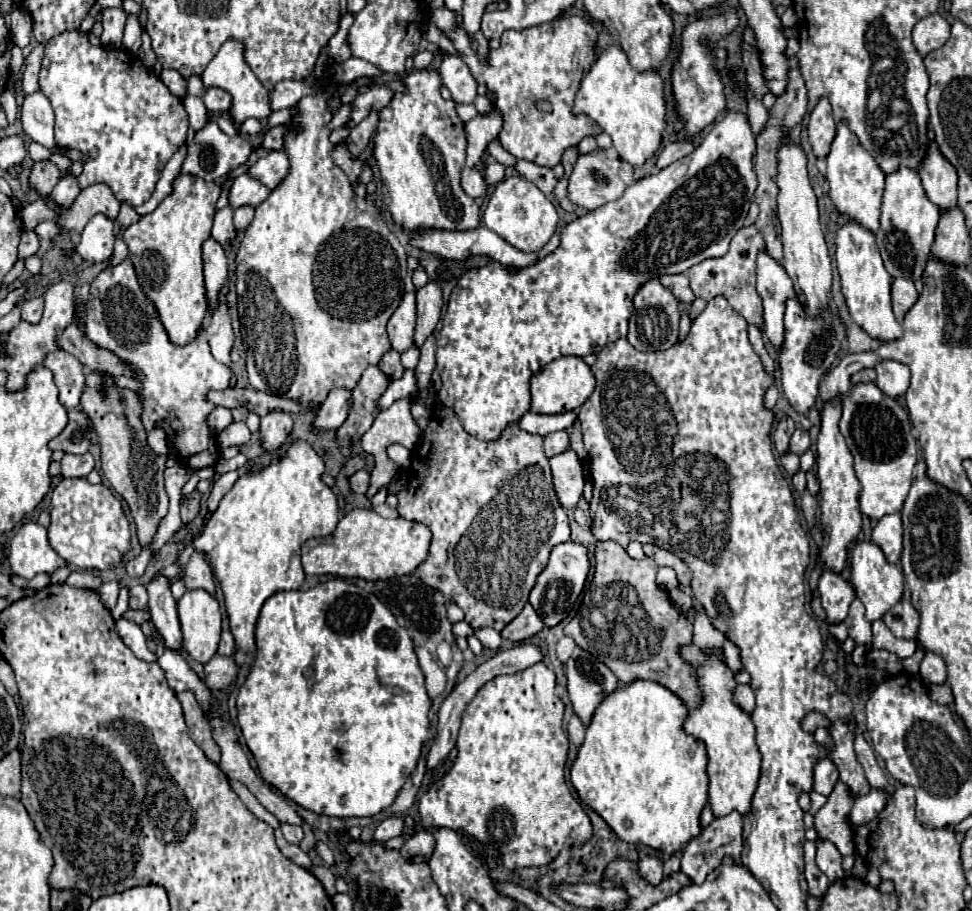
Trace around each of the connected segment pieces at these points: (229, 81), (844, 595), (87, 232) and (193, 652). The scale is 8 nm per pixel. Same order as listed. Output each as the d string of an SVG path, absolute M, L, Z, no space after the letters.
M227 40L217 56L209 62L201 76L203 84L209 88L221 88L231 94L231 108L229 116L233 122L241 124L247 118L257 118L257 120L267 120L271 116L271 106L269 106L269 92L265 86L257 80L257 76L251 72L251 68L243 60L243 46L235 40Z
M823 572L817 590L827 612L827 622L843 622L849 604L855 600L855 588L851 586L851 582L845 580L841 574Z
M95 214L85 230L81 232L77 252L83 260L89 262L107 262L113 254L115 244L115 232L113 232L113 220L105 214Z
M187 590L177 602L183 648L191 660L207 664L219 644L221 612L219 602L205 590Z

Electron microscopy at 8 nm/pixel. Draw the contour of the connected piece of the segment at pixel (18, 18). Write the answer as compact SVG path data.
M15 8L11 12L11 38L17 46L25 48L31 40L31 16L27 14L27 10Z

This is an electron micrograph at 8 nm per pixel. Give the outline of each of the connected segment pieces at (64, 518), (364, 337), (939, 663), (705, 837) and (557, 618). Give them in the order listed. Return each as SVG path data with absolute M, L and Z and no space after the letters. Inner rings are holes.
M63 478L51 496L47 508L51 516L49 544L69 564L81 570L113 570L123 562L131 546L129 520L121 502L105 484L89 484L85 478Z
M319 92L317 96L303 98L297 106L299 106L301 116L297 120L289 122L289 128L299 126L301 132L291 132L291 134L285 136L285 152L289 156L291 170L289 170L287 178L269 194L269 198L255 208L255 218L245 232L245 238L243 238L239 254L237 254L237 296L239 296L241 336L243 336L245 354L247 354L249 384L255 390L275 394L275 396L283 396L283 398L291 398L291 400L301 402L301 406L313 408L313 406L319 406L327 398L327 394L335 388L353 390L357 386L361 374L365 372L365 368L379 364L381 356L387 350L391 350L385 324L391 318L391 314L397 310L401 296L403 296L403 280L407 276L407 252L399 244L399 240L391 234L387 224L379 218L377 208L367 198L359 198L353 192L351 182L347 180L345 172L341 168L337 168L335 162L331 160L329 152L333 150L333 144L329 142L329 130L327 130L325 124L331 120L333 114L327 108L327 96L323 92Z
M927 652L921 660L921 676L929 682L929 684L943 684L947 678L947 668L945 662L939 654L935 652Z
M731 812L723 818L715 818L707 828L701 830L699 838L691 838L691 842L687 842L687 846L681 852L681 872L687 874L689 878L693 878L695 884L703 884L707 874L711 874L725 856L733 858L735 864L741 862L741 848L743 848L743 816L739 812Z
M565 542L559 544L551 550L549 562L545 566L545 570L539 574L531 594L529 594L529 604L535 608L537 616L543 620L545 626L557 626L561 620L567 618L567 614L571 612L577 596L581 594L585 580L589 574L589 558L587 558L587 548L575 542Z

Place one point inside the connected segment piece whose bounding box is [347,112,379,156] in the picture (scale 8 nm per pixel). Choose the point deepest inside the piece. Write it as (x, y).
(360, 136)

